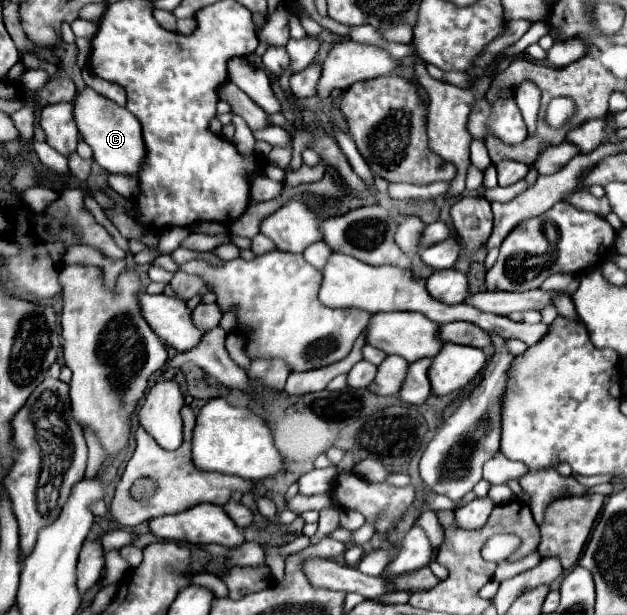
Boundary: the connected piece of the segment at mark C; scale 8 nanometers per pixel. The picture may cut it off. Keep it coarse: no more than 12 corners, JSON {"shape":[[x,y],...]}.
{"shape":[[85,86],[73,100],[79,134],[107,172],[139,172],[141,124]]}

